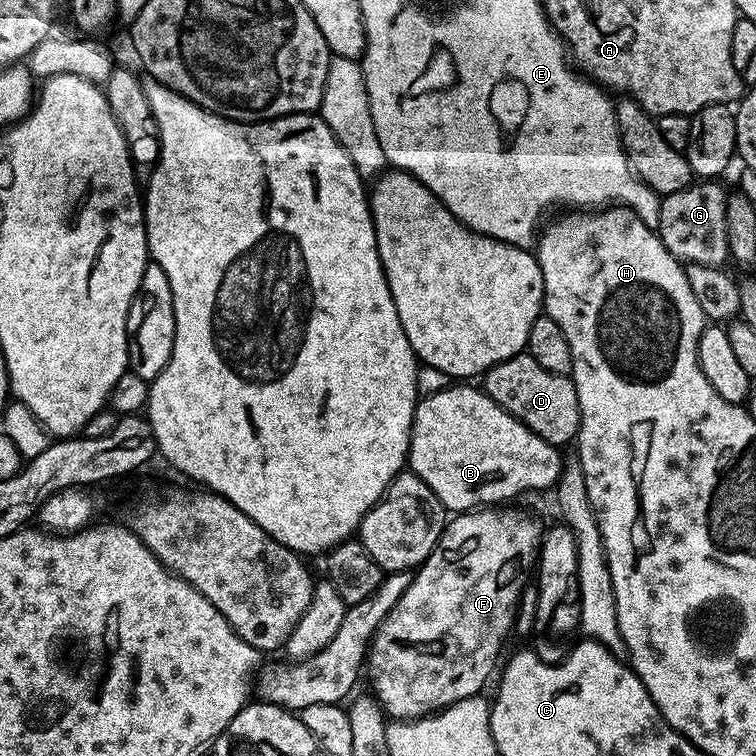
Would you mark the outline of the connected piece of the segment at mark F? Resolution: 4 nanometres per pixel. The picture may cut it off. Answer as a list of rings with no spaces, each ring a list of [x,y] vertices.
[[[489,506],[477,508],[470,512],[461,512],[453,515],[447,521],[444,533],[440,535],[440,541],[436,548],[428,555],[423,564],[415,569],[410,586],[406,586],[406,594],[398,598],[394,610],[378,626],[372,643],[368,646],[366,657],[366,676],[372,679],[371,695],[379,702],[381,708],[393,720],[418,720],[421,716],[430,716],[433,712],[439,712],[442,708],[448,708],[454,702],[465,700],[468,696],[475,696],[481,691],[480,687],[488,680],[492,667],[496,664],[496,655],[504,644],[508,632],[513,631],[514,621],[520,603],[520,596],[530,580],[530,573],[535,569],[537,559],[540,555],[540,538],[542,535],[542,524],[539,524],[532,516],[512,508],[516,506]]]

